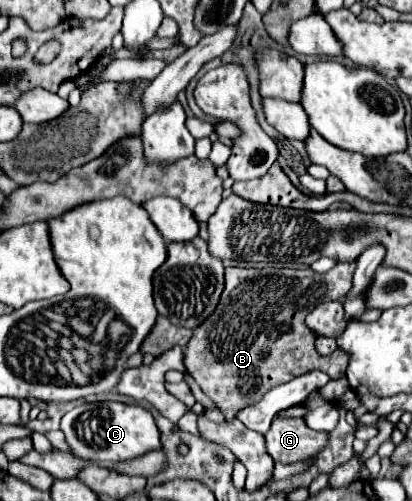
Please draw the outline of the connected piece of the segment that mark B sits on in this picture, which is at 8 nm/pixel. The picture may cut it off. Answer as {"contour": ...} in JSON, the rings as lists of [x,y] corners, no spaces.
{"contour":[[[337,263],[329,273],[317,275],[317,281],[305,281],[305,275],[309,275],[311,269],[225,269],[225,291],[215,309],[215,315],[211,315],[203,325],[193,331],[193,337],[185,349],[187,371],[193,375],[201,391],[215,401],[215,405],[225,415],[225,421],[233,421],[243,407],[257,403],[267,391],[291,381],[305,371],[321,369],[333,379],[345,375],[349,355],[340,349],[332,354],[334,360],[319,355],[315,349],[317,335],[309,327],[305,327],[305,317],[319,303],[345,297],[345,291],[351,287],[351,269],[355,269],[355,263]]]}

